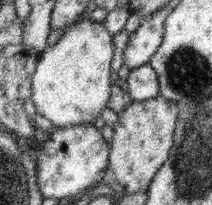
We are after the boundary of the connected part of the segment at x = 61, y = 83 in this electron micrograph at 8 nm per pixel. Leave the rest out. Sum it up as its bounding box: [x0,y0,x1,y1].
[30,17,113,128]

